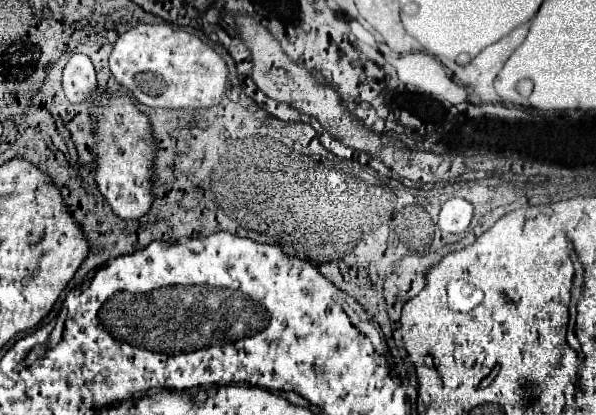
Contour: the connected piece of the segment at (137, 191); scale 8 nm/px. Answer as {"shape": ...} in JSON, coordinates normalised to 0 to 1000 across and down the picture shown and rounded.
{"shape":[[[176,234],[156,267],[163,282],[166,335],[159,345],[163,407],[159,439],[190,511],[206,528],[230,528],[250,508],[253,494],[253,388],[260,378],[260,345],[253,345],[250,287],[223,253],[216,234]]]}

